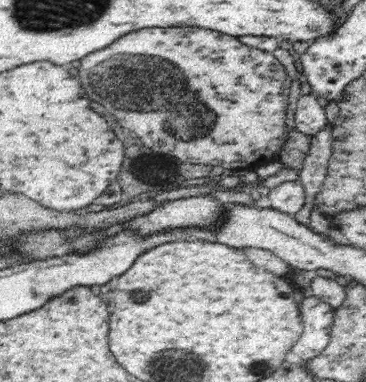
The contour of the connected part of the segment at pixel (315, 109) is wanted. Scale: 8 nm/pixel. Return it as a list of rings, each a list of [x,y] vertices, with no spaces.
[[[310,94],[300,97],[292,118],[295,121],[295,129],[310,137],[314,137],[328,125],[325,107],[322,107]]]

